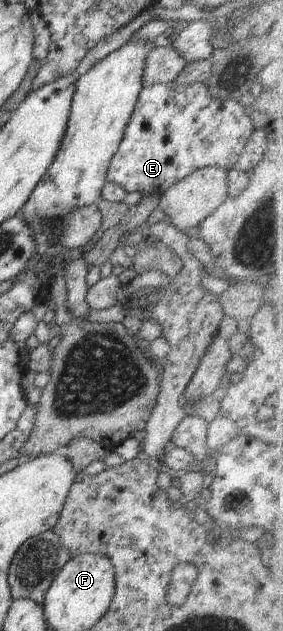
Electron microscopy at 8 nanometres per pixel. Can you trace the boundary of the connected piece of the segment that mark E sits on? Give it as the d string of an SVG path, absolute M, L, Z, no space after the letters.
M202 80L188 86L175 81L144 87L140 91L123 139L111 158L106 181L118 183L127 193L139 192L160 196L168 187L192 171L207 166L217 166L224 170L233 168L253 132L253 122L244 107L235 100L219 101L213 98L208 94L207 86Z

